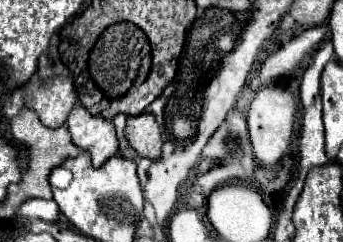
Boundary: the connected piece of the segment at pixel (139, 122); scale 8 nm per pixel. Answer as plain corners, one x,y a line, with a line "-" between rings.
140,113
136,117
126,119
124,129
130,145
144,157
158,159
164,144
161,126
152,113

